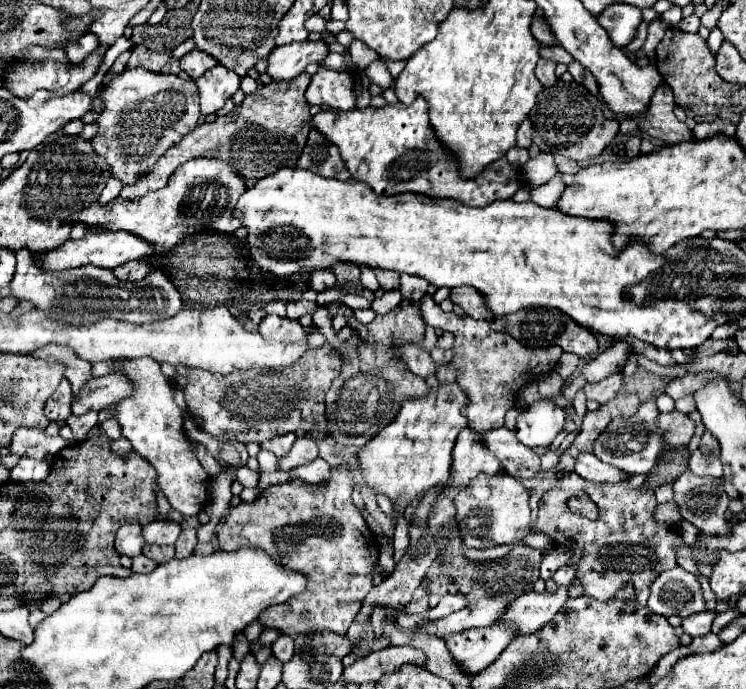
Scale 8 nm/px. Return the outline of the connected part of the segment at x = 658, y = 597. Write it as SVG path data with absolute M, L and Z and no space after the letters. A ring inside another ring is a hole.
M681 566L663 572L651 584L649 610L665 618L687 618L697 612L705 612L705 600L699 580Z

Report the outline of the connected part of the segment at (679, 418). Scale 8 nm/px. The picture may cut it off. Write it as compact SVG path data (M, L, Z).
M677 410L669 414L659 414L659 432L663 432L663 442L667 450L687 448L695 436L695 422Z

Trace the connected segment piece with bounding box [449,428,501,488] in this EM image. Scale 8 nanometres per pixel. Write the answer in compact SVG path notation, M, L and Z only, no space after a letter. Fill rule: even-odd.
M471 428L461 430L451 458L453 462L449 486L465 488L467 482L473 480L477 474L497 474L501 470L499 460L479 442L479 434L475 434L475 430Z

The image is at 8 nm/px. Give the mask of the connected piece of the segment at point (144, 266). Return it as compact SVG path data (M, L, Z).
M131 260L127 264L121 264L119 268L113 270L119 280L143 280L143 276L149 274L149 264L145 260Z

